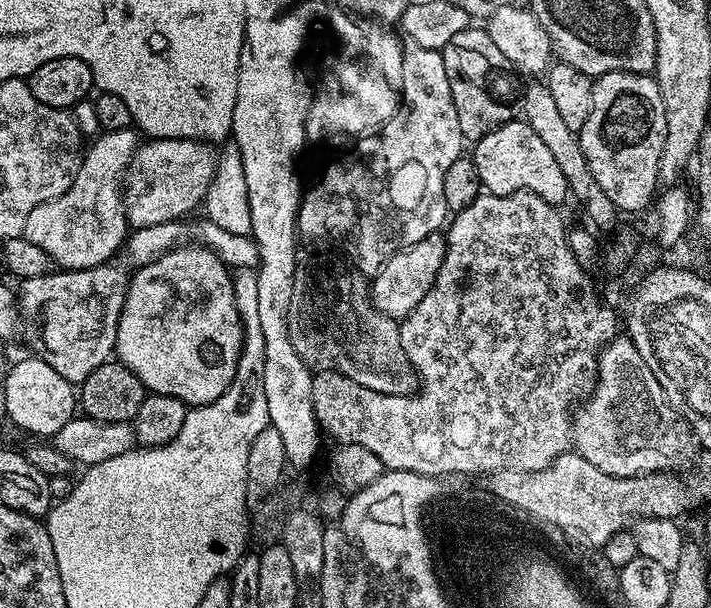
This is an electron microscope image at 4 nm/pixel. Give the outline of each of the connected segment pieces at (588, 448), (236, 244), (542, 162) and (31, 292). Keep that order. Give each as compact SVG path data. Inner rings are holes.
M617 335L615 340L600 349L598 379L588 398L581 408L579 405L575 409L572 417L572 444L582 458L586 458L591 465L598 466L603 473L640 476L648 472L680 470L689 463L690 456L688 458L687 452L694 445L692 425L672 407L662 386L658 386L658 378L654 378L654 370L646 366L642 354L638 354L634 342L627 335Z
M204 218L202 222L190 222L191 220L178 219L170 222L158 223L155 226L146 226L133 229L125 239L124 255L132 268L141 268L142 265L149 265L156 261L162 254L170 249L180 247L191 242L201 242L205 247L209 247L216 252L221 261L231 269L255 268L260 264L260 251L255 240L249 235L230 234L228 230L223 230L216 223Z
M525 119L507 120L502 126L498 126L498 130L475 141L473 148L476 149L471 149L470 155L485 193L501 196L515 192L533 192L538 194L538 198L557 206L563 205L564 199L569 199L568 184L561 167L550 154L549 147L538 138Z
M116 262L99 264L82 270L50 270L47 275L38 278L20 280L18 303L22 321L23 339L28 339L32 347L31 355L47 362L73 386L83 384L98 366L113 359L118 338L120 312L124 309L124 299L128 293L129 273L123 272Z

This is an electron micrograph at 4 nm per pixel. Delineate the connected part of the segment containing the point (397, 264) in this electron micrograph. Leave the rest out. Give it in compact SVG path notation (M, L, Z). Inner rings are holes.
M434 231L422 238L422 242L414 242L408 248L393 251L388 261L379 265L375 273L376 281L371 281L370 295L373 306L384 316L389 316L397 322L403 321L404 317L414 310L414 306L418 306L418 302L426 298L430 286L434 286L438 270L444 261L445 247L445 237L439 231Z

